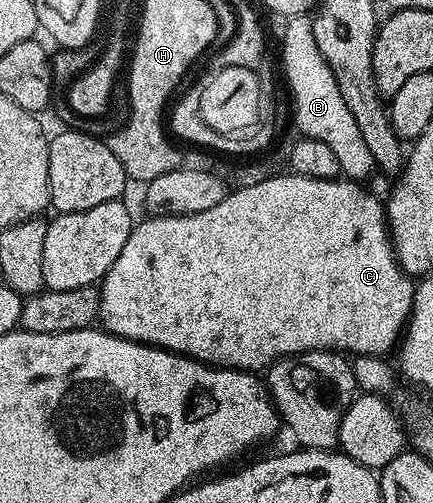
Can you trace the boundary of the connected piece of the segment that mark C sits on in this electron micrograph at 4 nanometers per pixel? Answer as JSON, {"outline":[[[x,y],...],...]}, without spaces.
{"outline":[[[294,174],[273,175],[265,182],[255,186],[238,187],[230,191],[217,206],[203,213],[186,216],[155,216],[134,223],[127,242],[119,258],[107,270],[104,280],[100,281],[101,310],[99,324],[104,331],[122,336],[128,340],[138,340],[140,344],[150,344],[181,356],[190,356],[214,368],[238,368],[254,374],[268,370],[276,360],[294,356],[311,350],[327,350],[352,354],[353,356],[384,357],[398,347],[399,341],[409,323],[413,312],[414,281],[406,276],[393,252],[393,241],[389,239],[389,229],[385,218],[385,204],[377,201],[365,189],[364,183],[348,178],[325,180],[323,177],[303,177]]]}

